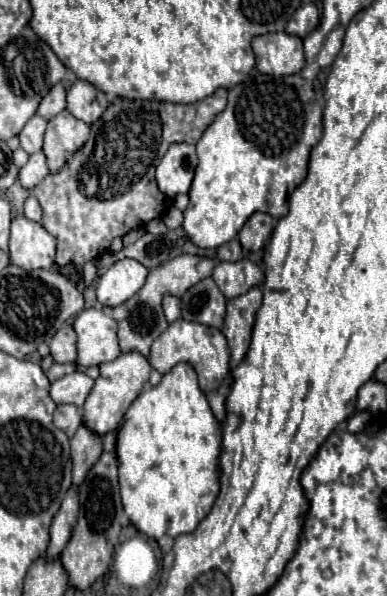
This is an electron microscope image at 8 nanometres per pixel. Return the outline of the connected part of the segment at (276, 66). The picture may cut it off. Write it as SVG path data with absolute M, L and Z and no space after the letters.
M286 32L256 36L252 40L256 70L270 76L290 76L304 68L303 40Z

